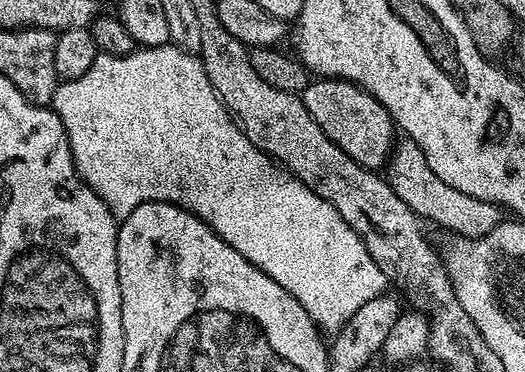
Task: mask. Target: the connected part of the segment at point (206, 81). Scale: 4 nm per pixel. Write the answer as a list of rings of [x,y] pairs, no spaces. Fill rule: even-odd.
[[[171,42],[157,48],[140,46],[124,56],[100,52],[94,58],[94,66],[90,66],[90,70],[86,70],[86,74],[82,74],[82,78],[57,83],[56,93],[50,107],[58,114],[58,118],[62,118],[62,126],[66,130],[66,138],[72,151],[76,173],[80,175],[80,179],[88,183],[90,190],[94,190],[94,194],[98,194],[98,198],[102,198],[102,202],[106,202],[106,206],[117,221],[134,214],[134,210],[138,210],[138,206],[142,206],[148,200],[161,200],[167,204],[176,204],[180,208],[194,213],[202,222],[206,222],[206,226],[215,230],[222,239],[230,242],[230,246],[234,246],[234,250],[238,250],[238,254],[242,254],[242,258],[246,258],[246,262],[258,266],[258,270],[262,270],[267,276],[274,278],[274,282],[278,282],[278,286],[282,286],[282,290],[294,294],[294,298],[298,298],[302,310],[306,310],[306,314],[310,314],[316,327],[321,330],[341,328],[346,322],[350,322],[350,318],[361,306],[366,306],[366,302],[370,302],[370,298],[385,295],[386,281],[382,270],[376,265],[374,258],[370,258],[362,238],[358,238],[356,231],[345,222],[342,214],[338,214],[338,210],[334,210],[334,206],[330,206],[330,202],[326,202],[326,198],[318,198],[318,194],[314,194],[314,190],[310,190],[310,186],[303,184],[283,164],[276,163],[272,157],[267,156],[262,150],[258,150],[258,146],[254,146],[254,142],[250,142],[250,138],[246,138],[246,134],[239,124],[232,119],[232,113],[228,111],[228,107],[218,98],[214,86],[210,86],[210,78],[206,78],[204,63],[200,61],[199,55],[190,53],[185,48],[177,48]]]

